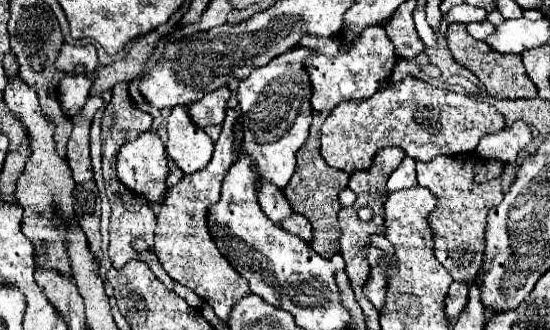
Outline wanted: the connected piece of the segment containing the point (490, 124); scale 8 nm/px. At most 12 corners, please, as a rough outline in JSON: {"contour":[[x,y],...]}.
{"contour":[[405,78],[343,102],[321,156],[355,174],[399,146],[413,160],[475,152],[495,106]]}

